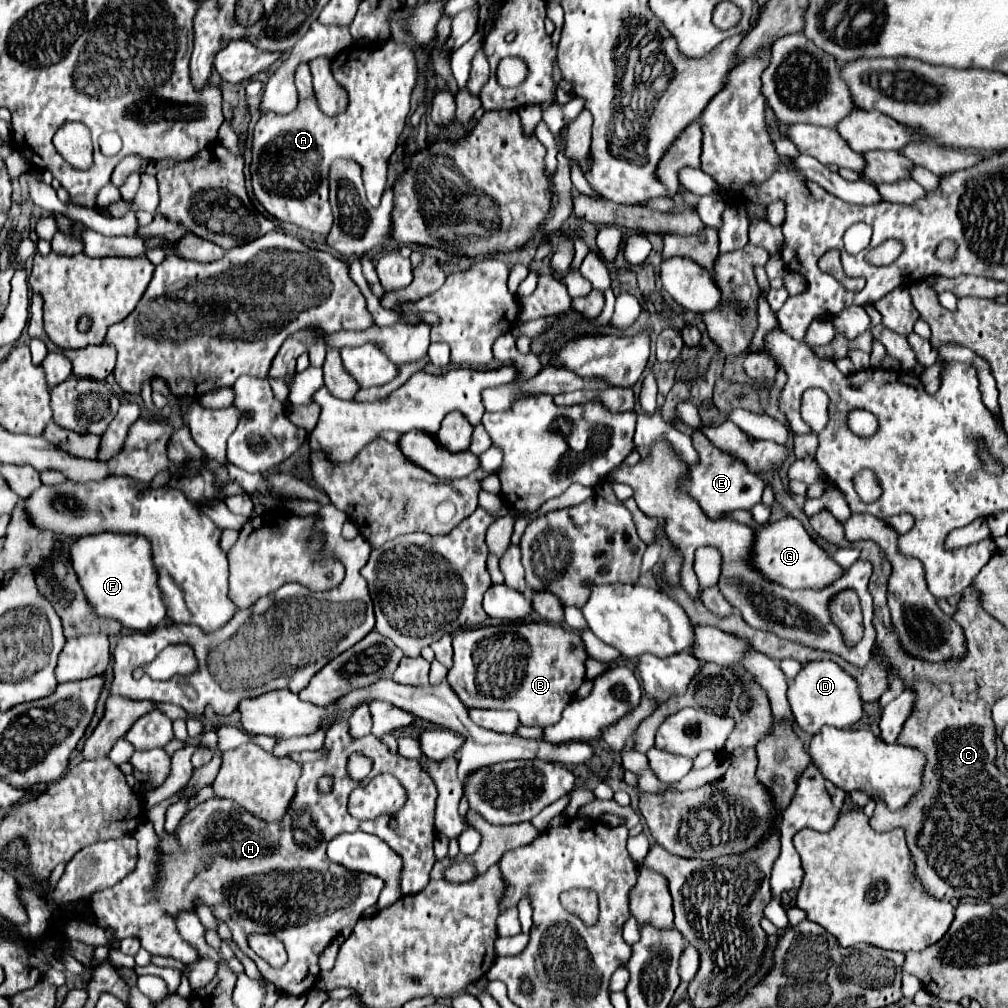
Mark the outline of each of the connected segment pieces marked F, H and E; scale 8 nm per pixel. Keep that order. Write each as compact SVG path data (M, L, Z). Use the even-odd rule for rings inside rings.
M112 532L78 538L70 546L70 562L84 590L86 602L98 618L114 618L124 628L136 632L148 632L166 618L146 538Z
M344 716L334 718L334 722L328 726L326 738L324 738L326 756L320 760L302 764L302 774L300 774L298 784L296 784L296 794L294 794L284 818L278 822L258 820L256 816L252 816L248 812L244 812L240 818L234 818L234 810L240 810L240 806L236 806L236 802L232 802L232 800L222 800L216 796L208 798L208 800L200 802L196 808L192 808L180 820L174 834L166 832L164 836L158 836L150 822L142 822L132 832L132 836L138 842L138 864L136 864L134 872L130 872L124 880L110 886L108 890L98 890L98 892L90 894L88 898L80 900L72 912L60 916L60 924L66 924L68 920L76 918L80 922L88 922L92 926L98 926L104 932L112 930L116 942L120 942L122 938L134 936L140 940L142 948L146 948L154 956L170 956L170 958L176 958L184 964L192 964L198 958L198 950L194 946L190 946L186 940L182 940L178 926L176 926L176 918L182 910L196 912L196 900L200 900L212 910L214 918L228 924L228 928L232 930L235 944L240 946L240 950L256 962L258 970L262 972L262 976L266 980L270 980L284 994L296 994L296 996L306 994L306 990L310 990L316 984L316 978L320 972L320 968L318 968L320 952L332 942L332 938L336 938L340 934L340 930L344 926L350 924L350 918L354 924L354 918L362 910L366 910L378 902L380 890L384 886L384 882L380 882L380 878L376 878L372 874L364 874L364 872L352 874L344 866L330 862L326 856L328 842L338 834L358 832L358 830L382 838L404 860L404 872L402 872L401 880L402 894L416 894L416 892L423 890L430 880L430 870L434 866L434 852L432 852L432 842L436 836L434 804L436 804L438 794L436 794L436 786L434 786L432 778L428 774L420 774L420 762L418 760L408 760L404 756L392 754L388 750L388 746L382 744L380 740L372 738L372 734L368 734L364 738L352 738L348 730L350 730L350 726L348 726L348 720ZM352 752L362 752L374 760L374 768L370 772L370 778L376 774L382 774L382 772L390 772L404 786L406 802L396 814L392 814L398 822L396 832L388 828L388 820L392 818L390 814L382 814L376 820L366 820L366 822L352 818L348 814L348 808L346 808L348 794L358 786L358 782L350 780L346 774L346 760ZM324 774L330 774L334 778L334 786L332 786L330 794L320 796L316 792L316 782ZM252 932L266 932L266 934L276 936L286 948L286 954L288 954L286 964L280 968L274 968L266 960L262 960L248 946L248 934L252 934Z
M694 430L692 442L694 442L694 448L698 450L700 462L696 466L690 466L690 480L682 482L682 486L686 486L688 494L692 494L700 502L700 506L704 508L704 512L710 518L720 518L720 516L728 514L730 510L738 510L738 508L750 510L754 504L760 502L764 482L758 476L754 476L740 460L734 460L732 456L718 450L698 430Z

